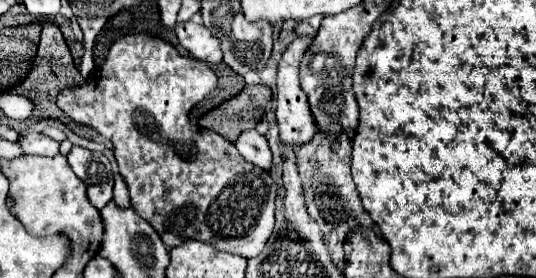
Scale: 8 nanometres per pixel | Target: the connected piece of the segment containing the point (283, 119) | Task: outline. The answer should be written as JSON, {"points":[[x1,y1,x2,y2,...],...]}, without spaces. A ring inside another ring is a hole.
{"points":[[298,36,282,54,280,64,278,64,278,108,276,108,276,118,280,126,280,140,290,144,290,146,300,146,306,144,312,134,318,130,316,122,312,120,312,112,308,108,308,96,304,96,304,90,300,88,300,60,306,52,306,48,312,44,312,36]]}

